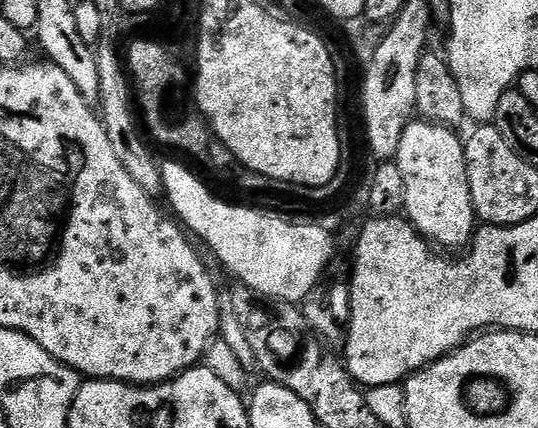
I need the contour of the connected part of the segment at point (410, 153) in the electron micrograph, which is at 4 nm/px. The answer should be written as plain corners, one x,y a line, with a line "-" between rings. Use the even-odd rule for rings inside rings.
413,119
402,131
394,158
406,186
404,213
407,220
425,241
444,251
463,250
478,228
474,203
470,199
470,179
466,175
464,141
456,133
459,132
447,125

